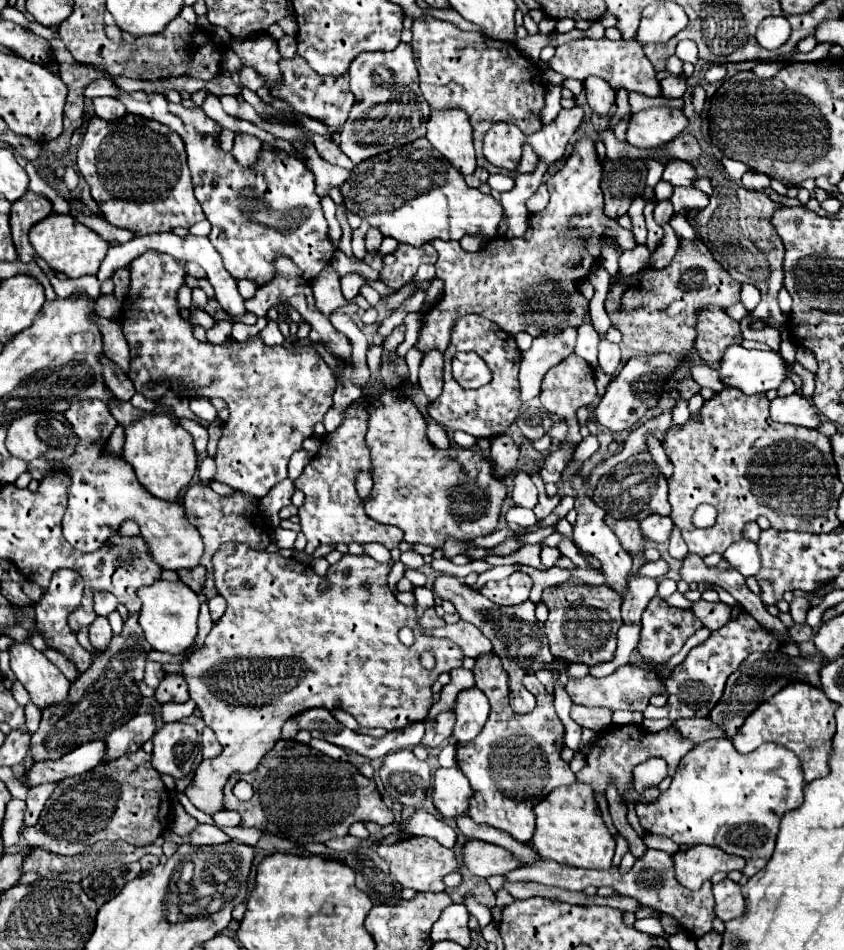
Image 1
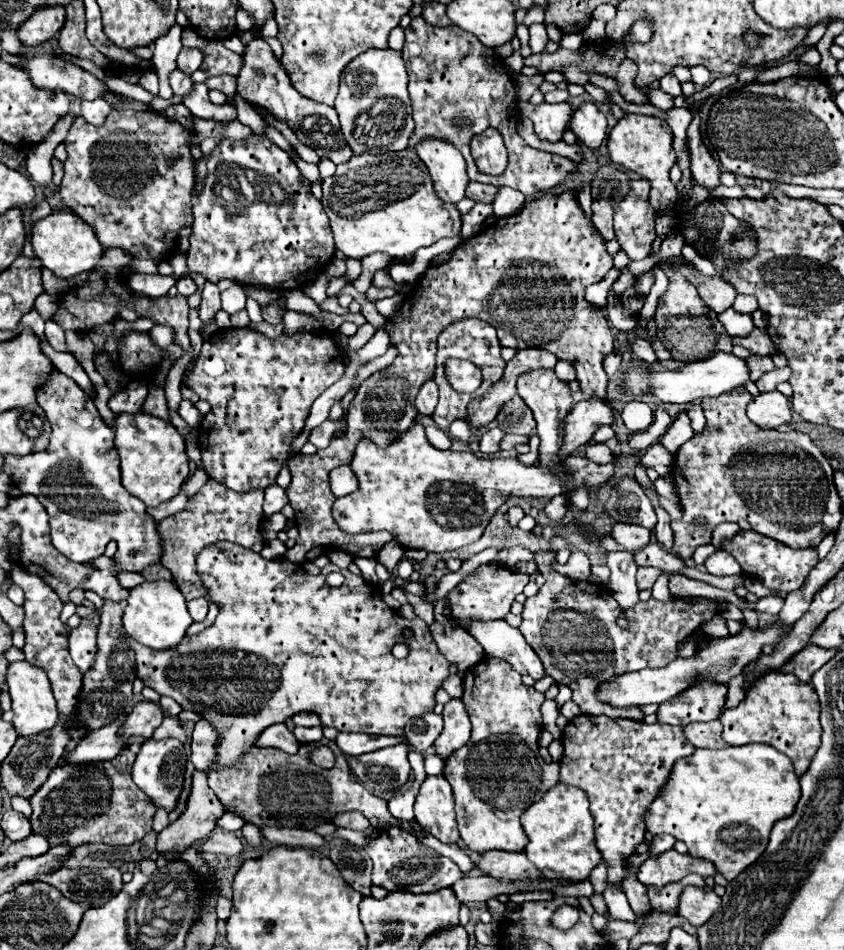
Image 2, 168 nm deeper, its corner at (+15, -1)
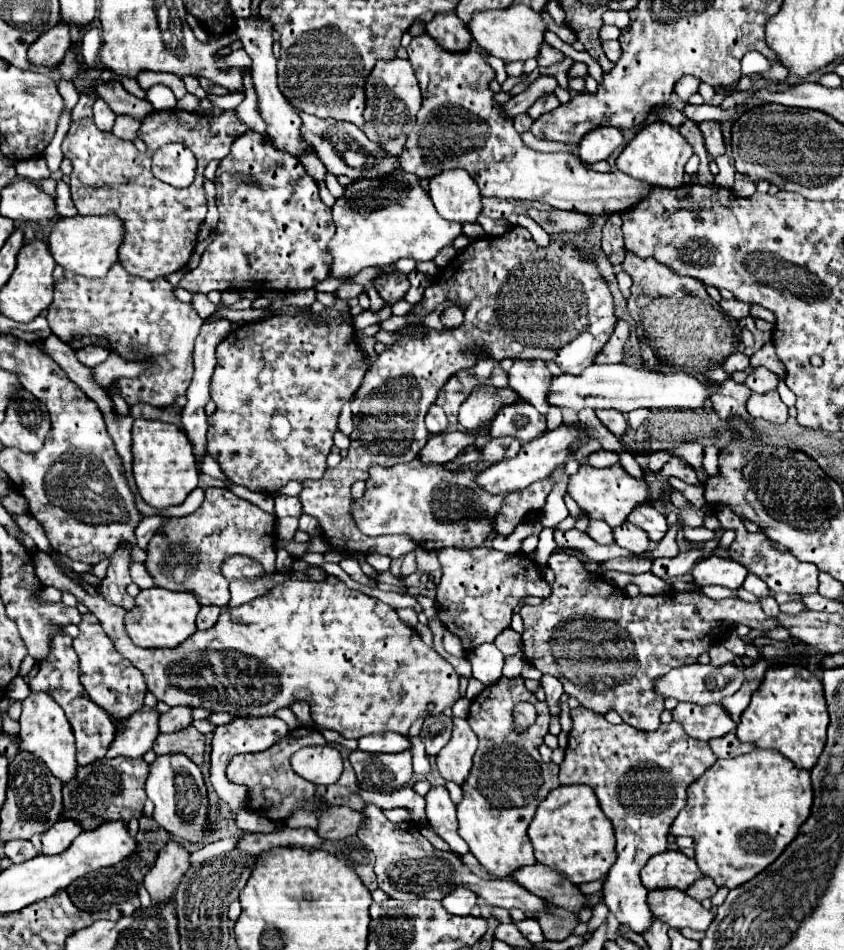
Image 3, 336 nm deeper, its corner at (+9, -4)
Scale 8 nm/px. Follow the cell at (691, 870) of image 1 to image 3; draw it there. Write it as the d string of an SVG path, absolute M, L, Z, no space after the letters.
M667 849L667 851L655 855L655 859L649 859L647 867L643 867L643 871L641 871L643 885L649 891L669 889L669 887L685 891L691 883L695 883L701 877L705 877L705 875L697 867L695 859L685 857L679 849L675 849L675 851Z

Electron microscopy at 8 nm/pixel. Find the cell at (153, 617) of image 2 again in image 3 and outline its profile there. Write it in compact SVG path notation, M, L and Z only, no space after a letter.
M163 587L143 589L135 597L135 607L125 615L125 627L131 641L139 647L177 647L195 633L195 617L201 605L187 591L169 591Z

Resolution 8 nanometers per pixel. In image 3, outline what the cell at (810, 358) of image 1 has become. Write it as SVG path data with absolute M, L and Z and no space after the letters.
M757 367L747 379L745 379L745 385L755 391L755 393L769 393L769 391L775 391L777 385L779 385L779 377L775 373L771 373L769 369L765 367Z

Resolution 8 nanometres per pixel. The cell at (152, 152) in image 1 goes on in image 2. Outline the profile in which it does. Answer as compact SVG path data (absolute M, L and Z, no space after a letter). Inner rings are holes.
M161 114L159 120L151 120L157 116L143 116L139 132L109 132L105 126L95 128L85 122L81 116L75 118L67 138L65 138L65 176L59 186L59 194L63 204L73 210L79 218L89 222L95 228L99 242L105 248L121 248L127 250L135 258L169 258L177 252L179 230L193 224L193 160L191 160L191 144L189 132L181 128L175 120L165 120ZM167 156L177 156L175 166L167 166Z

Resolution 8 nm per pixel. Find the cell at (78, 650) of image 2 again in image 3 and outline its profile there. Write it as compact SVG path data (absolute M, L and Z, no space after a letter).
M93 613L83 615L79 623L79 635L73 639L73 649L77 651L81 661L81 685L99 707L103 707L117 721L143 709L147 685L143 681L141 671L115 651L111 639L107 639L99 619L95 619Z

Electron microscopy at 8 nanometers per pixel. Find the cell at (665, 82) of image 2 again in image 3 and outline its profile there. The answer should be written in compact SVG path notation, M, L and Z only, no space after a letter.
M683 75L683 79L679 79L675 83L675 93L687 101L693 93L697 93L697 87L699 87L699 79L695 79L693 75Z

